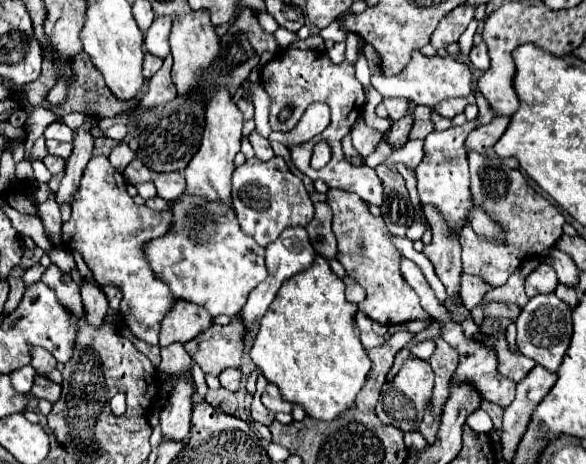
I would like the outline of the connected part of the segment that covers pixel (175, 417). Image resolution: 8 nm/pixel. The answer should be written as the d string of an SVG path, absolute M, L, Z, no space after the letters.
M190 372L178 374L180 378L174 382L174 394L168 400L168 406L162 410L160 428L162 438L166 440L186 440L190 434L190 406L194 388L190 386Z

